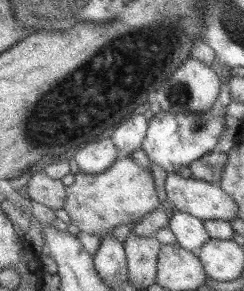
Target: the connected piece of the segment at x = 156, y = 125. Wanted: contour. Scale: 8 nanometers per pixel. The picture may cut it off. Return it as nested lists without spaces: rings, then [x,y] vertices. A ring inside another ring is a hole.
[[[215,100],[207,111],[199,113],[157,112],[148,121],[140,148],[149,157],[151,163],[159,165],[166,173],[178,173],[181,167],[188,167],[191,162],[208,154],[219,142],[219,137],[225,130],[225,111],[226,107]]]

